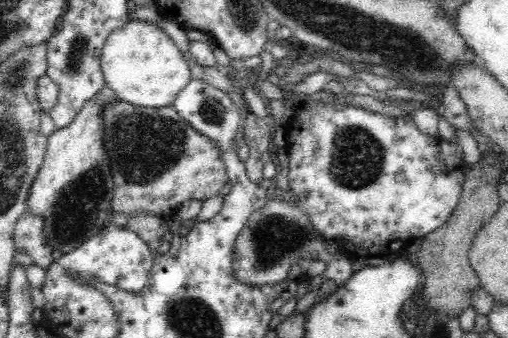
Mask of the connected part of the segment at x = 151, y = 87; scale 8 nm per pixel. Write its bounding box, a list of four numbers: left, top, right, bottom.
[100,19,191,109]

